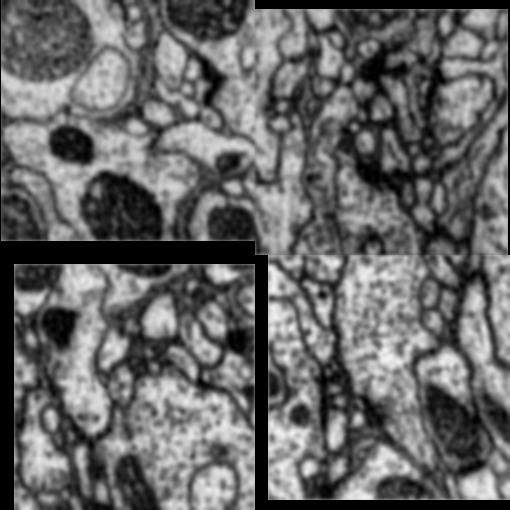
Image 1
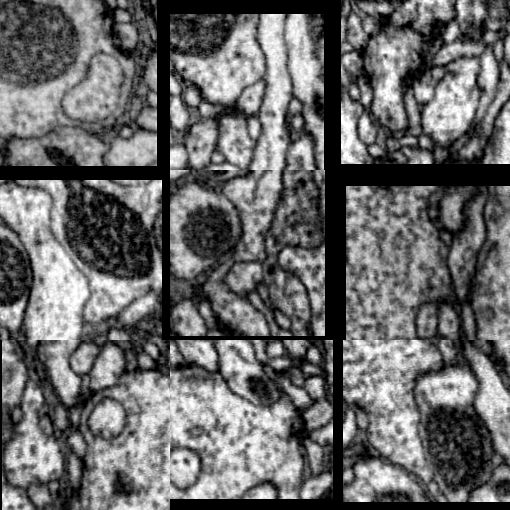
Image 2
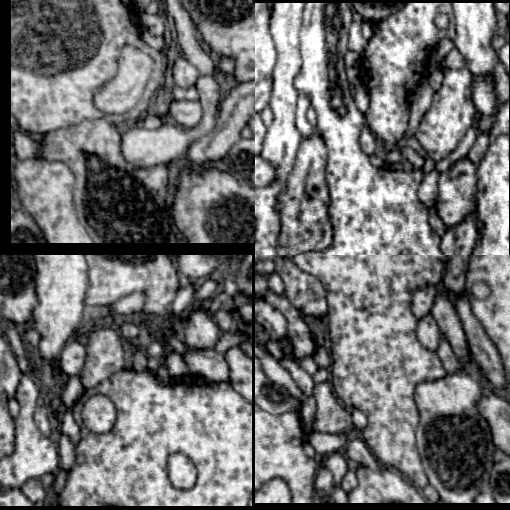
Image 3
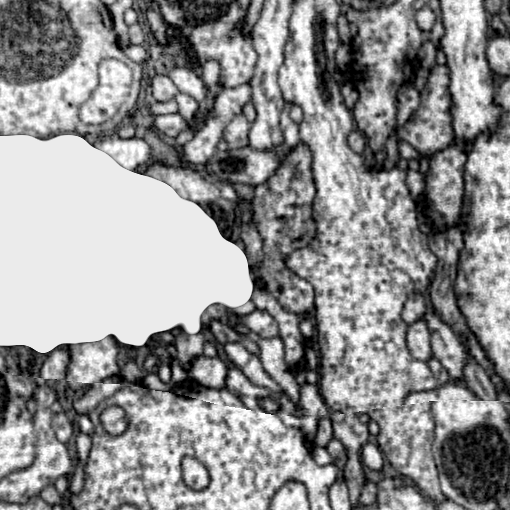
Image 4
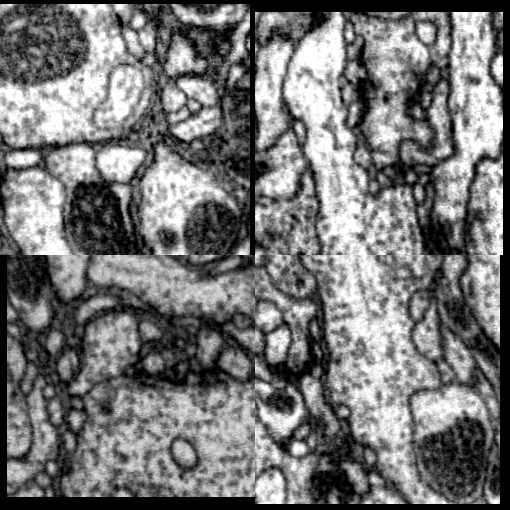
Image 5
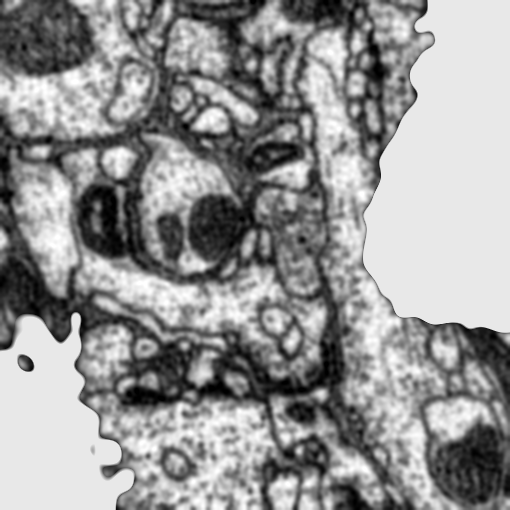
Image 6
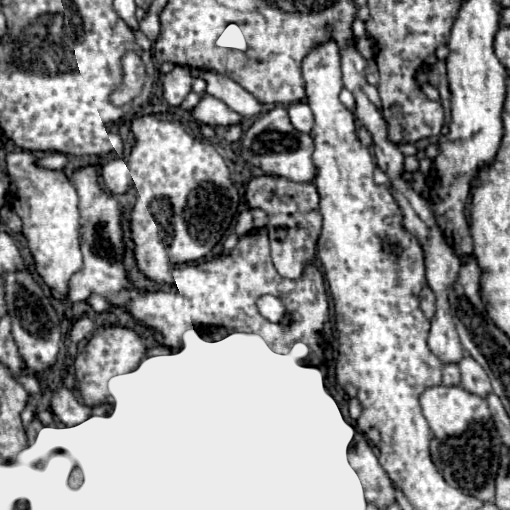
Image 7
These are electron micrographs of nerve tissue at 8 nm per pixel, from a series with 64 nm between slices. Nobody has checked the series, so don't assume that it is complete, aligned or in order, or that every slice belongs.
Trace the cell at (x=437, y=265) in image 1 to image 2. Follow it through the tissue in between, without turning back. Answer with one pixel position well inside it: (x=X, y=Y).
(x=450, y=325)

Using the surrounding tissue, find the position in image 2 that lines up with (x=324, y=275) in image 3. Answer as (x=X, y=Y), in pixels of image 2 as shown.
(x=309, y=277)

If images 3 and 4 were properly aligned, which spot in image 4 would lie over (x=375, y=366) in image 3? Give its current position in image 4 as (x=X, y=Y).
(x=362, y=372)

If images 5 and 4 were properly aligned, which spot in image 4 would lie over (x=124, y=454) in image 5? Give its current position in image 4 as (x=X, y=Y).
(x=131, y=469)

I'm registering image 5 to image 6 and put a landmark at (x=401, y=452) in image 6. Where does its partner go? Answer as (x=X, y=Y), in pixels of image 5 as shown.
(x=391, y=445)

